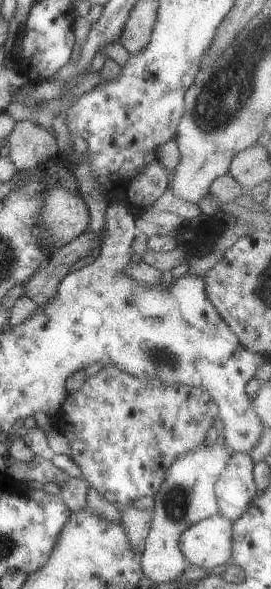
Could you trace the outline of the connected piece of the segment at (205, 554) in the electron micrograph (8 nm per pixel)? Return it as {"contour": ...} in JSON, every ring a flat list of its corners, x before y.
{"contour":[[218,512,183,531,179,547,188,564,211,570,231,562,233,526,233,522]]}

